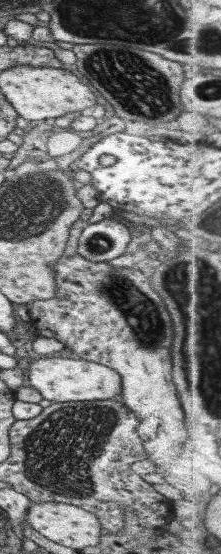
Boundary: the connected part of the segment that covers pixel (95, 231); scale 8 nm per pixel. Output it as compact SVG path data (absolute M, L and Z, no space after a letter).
M107 218L88 223L80 234L76 253L86 260L100 262L123 254L133 235L133 229L118 220Z

